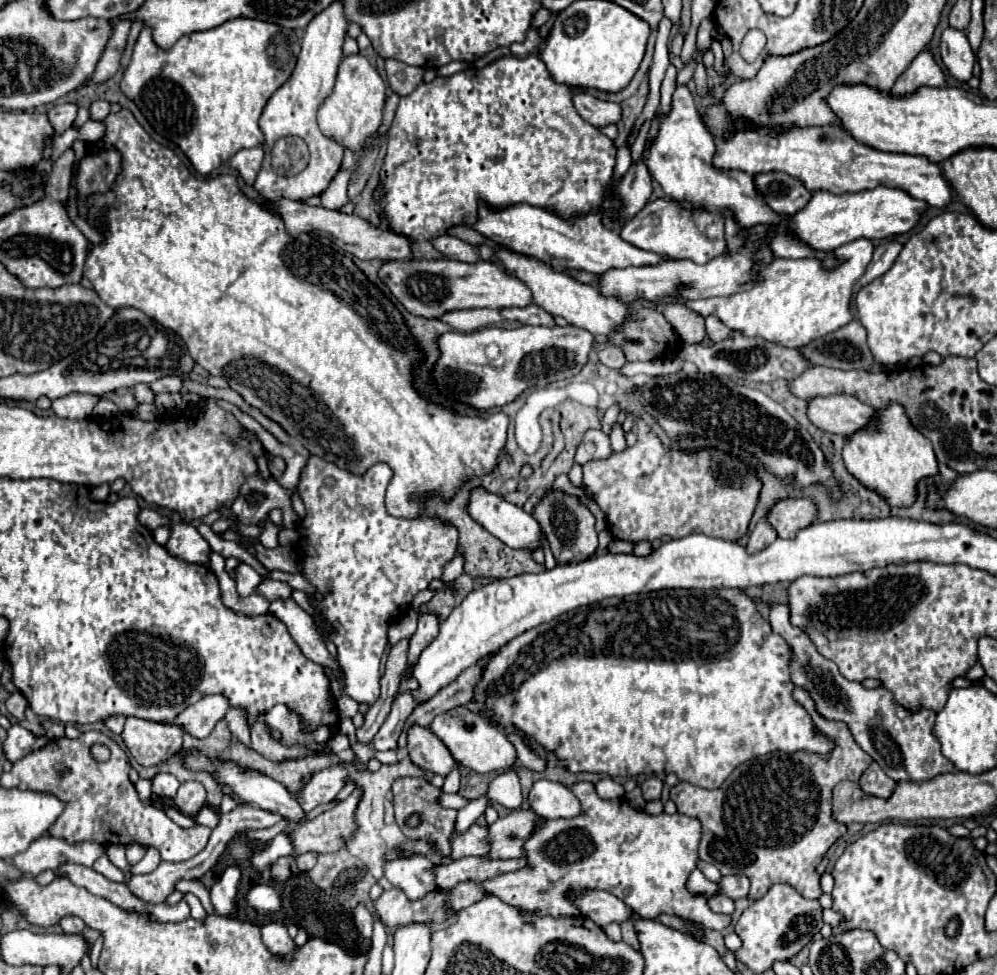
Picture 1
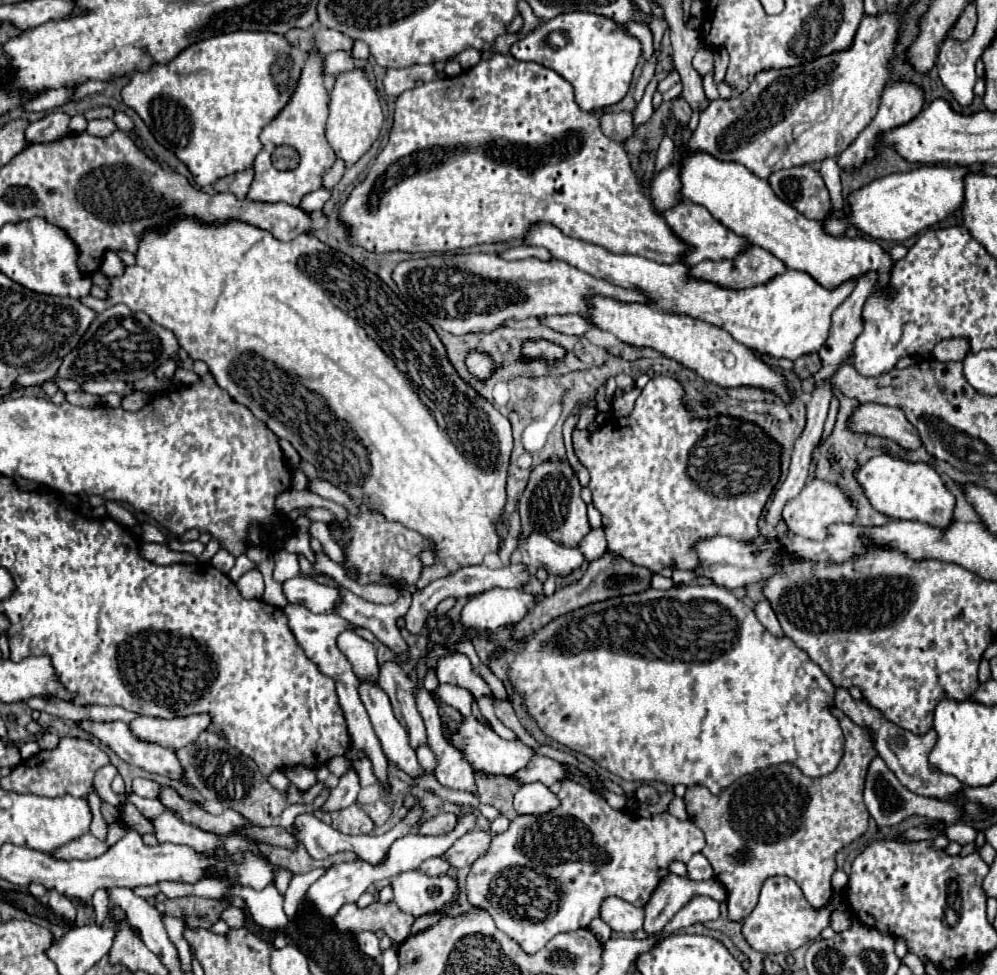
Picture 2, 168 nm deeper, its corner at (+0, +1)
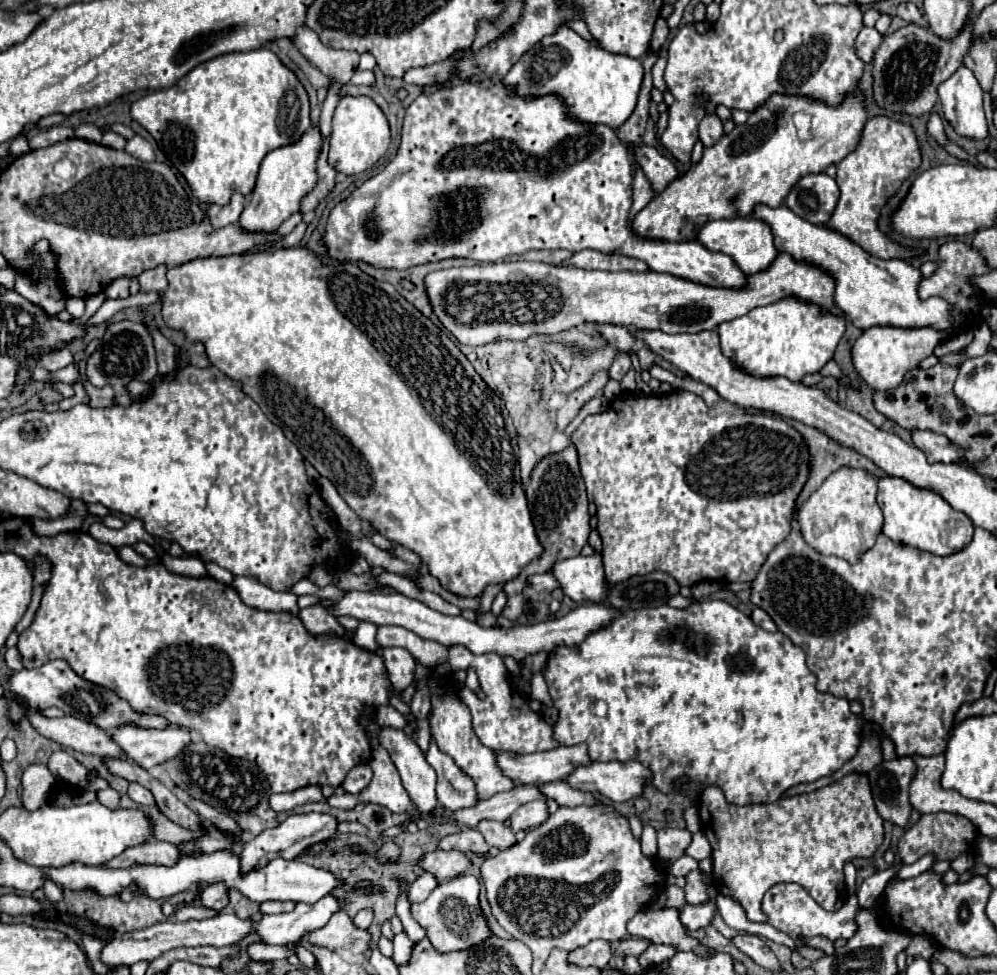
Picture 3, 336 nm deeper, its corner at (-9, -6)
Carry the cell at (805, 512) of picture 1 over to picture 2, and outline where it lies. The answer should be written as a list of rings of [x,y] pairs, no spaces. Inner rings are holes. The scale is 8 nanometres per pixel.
[[[813,479],[811,483],[807,483],[801,489],[801,493],[797,497],[789,499],[789,503],[783,507],[783,519],[789,525],[791,533],[811,539],[811,541],[821,541],[821,539],[825,539],[825,535],[829,535],[829,527],[833,523],[853,525],[857,519],[857,507],[855,507],[853,499],[843,491],[843,487],[839,487],[837,483]]]

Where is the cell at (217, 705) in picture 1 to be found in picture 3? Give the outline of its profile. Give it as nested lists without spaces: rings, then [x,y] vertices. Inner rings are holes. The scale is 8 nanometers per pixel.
[[[122,726],[112,732],[112,738],[122,746],[126,756],[150,770],[152,766],[178,756],[190,744],[190,730],[176,726],[164,730]]]

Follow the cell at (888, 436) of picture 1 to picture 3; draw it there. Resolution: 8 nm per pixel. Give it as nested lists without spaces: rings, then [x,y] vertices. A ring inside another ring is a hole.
[[[882,476],[878,480],[878,504],[884,512],[882,532],[896,542],[926,550],[936,556],[948,556],[970,544],[974,524],[970,518],[954,510],[940,494],[932,490],[922,490],[904,478]]]

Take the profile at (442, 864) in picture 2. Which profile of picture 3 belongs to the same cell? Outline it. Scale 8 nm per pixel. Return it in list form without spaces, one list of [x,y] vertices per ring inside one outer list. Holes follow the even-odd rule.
[[[424,872],[422,876],[418,876],[414,882],[412,882],[412,890],[408,894],[408,900],[410,902],[422,902],[428,898],[428,894],[438,886],[438,878],[430,872]]]

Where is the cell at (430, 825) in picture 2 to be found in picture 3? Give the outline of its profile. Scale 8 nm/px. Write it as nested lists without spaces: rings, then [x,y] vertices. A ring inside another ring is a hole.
[[[462,828],[456,834],[448,834],[438,844],[440,850],[462,850],[470,854],[486,854],[488,844],[482,838],[482,834],[474,828]]]

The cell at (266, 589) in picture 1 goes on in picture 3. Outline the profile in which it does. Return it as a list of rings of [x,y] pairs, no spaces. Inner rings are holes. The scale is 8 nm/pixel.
[[[358,590],[344,592],[344,596],[340,600],[336,600],[334,606],[326,606],[326,610],[334,618],[352,616],[360,622],[372,622],[376,626],[394,624],[394,626],[412,630],[414,634],[418,634],[424,640],[436,640],[448,648],[454,644],[462,644],[474,654],[496,652],[502,658],[512,656],[516,662],[520,662],[526,656],[536,654],[536,652],[550,654],[556,646],[576,646],[578,642],[582,642],[582,638],[586,638],[586,634],[590,634],[590,630],[598,630],[598,626],[606,626],[606,622],[610,622],[610,618],[614,618],[614,614],[618,614],[618,610],[610,610],[610,606],[602,606],[602,602],[600,602],[600,604],[578,606],[576,610],[568,612],[562,618],[554,618],[554,620],[546,620],[546,622],[538,622],[538,624],[514,624],[510,628],[496,628],[496,626],[482,628],[480,624],[470,622],[464,616],[446,616],[442,612],[428,608],[426,604],[422,604],[418,600],[406,598],[404,594],[372,594],[372,592],[358,592]]]

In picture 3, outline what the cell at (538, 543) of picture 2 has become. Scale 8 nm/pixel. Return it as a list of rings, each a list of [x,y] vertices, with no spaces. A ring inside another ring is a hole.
[[[598,554],[560,560],[550,572],[560,582],[564,594],[576,602],[602,602],[606,598],[606,578]]]

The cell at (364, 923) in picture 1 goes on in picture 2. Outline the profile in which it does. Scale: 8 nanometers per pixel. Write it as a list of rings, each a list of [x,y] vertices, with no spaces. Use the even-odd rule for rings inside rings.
[[[365,931],[365,933],[361,933],[357,939],[359,939],[359,947],[361,947],[361,951],[363,951],[365,955],[369,955],[369,957],[373,957],[373,959],[377,959],[377,957],[381,955],[379,939],[377,939],[375,933]]]

